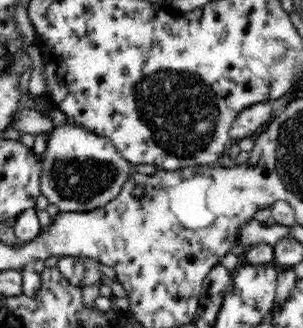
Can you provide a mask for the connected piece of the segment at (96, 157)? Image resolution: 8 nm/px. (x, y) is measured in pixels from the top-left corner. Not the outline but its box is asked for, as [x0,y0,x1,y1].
[41,124,133,212]

